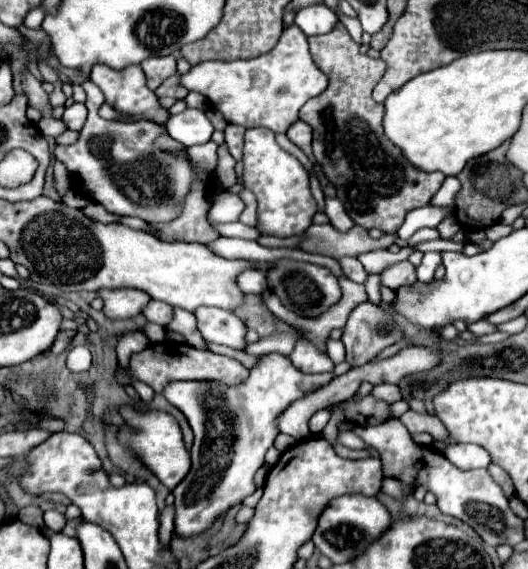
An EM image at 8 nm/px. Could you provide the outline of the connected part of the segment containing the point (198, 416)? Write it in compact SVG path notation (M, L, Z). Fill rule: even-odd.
M269 353L261 357L255 367L251 369L249 377L239 383L239 387L229 387L225 383L213 383L213 381L173 381L167 383L163 389L165 399L175 405L183 415L187 417L193 433L195 443L191 449L191 471L187 477L173 489L175 495L175 531L181 537L191 537L197 533L203 533L207 527L213 525L215 517L223 511L227 511L233 505L239 505L247 495L255 491L253 477L259 467L265 463L265 453L273 445L275 437L279 435L277 417L297 399L317 391L319 387L331 383L335 375L333 373L321 373L321 375L309 375L299 371L289 357L281 353Z

